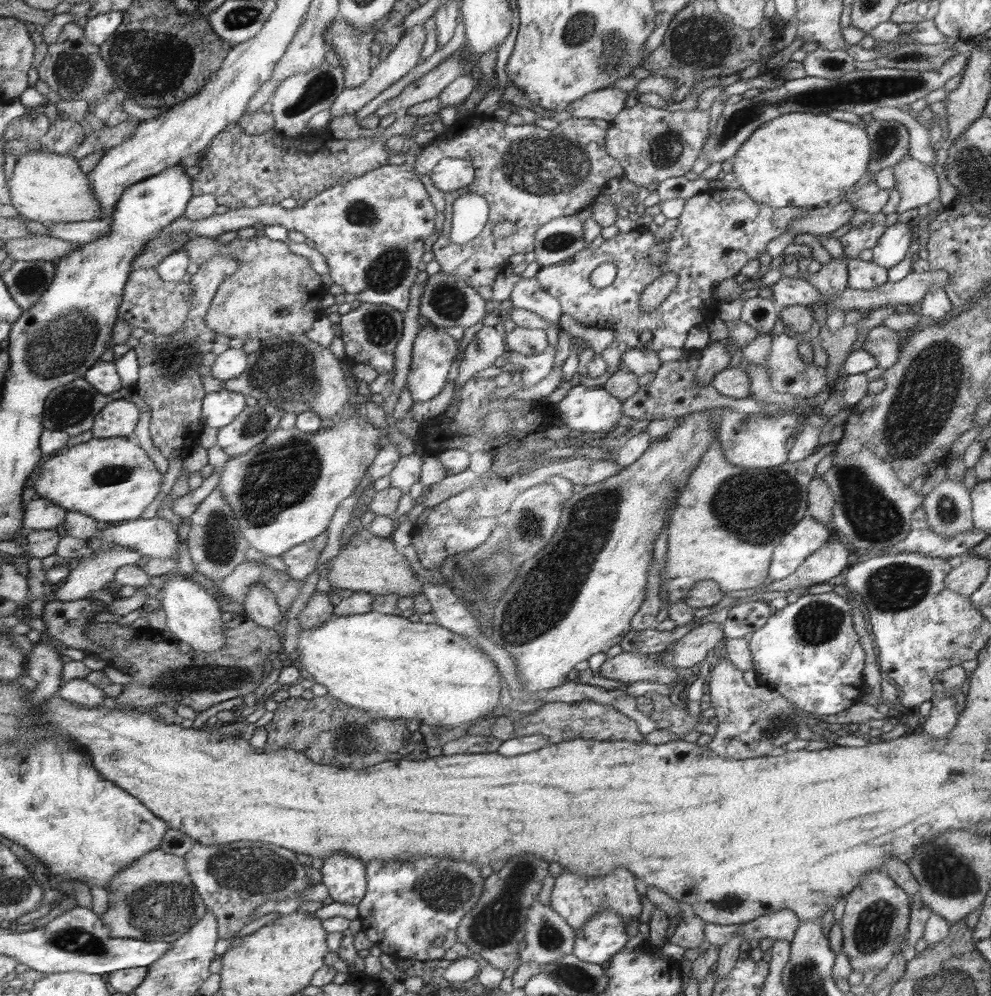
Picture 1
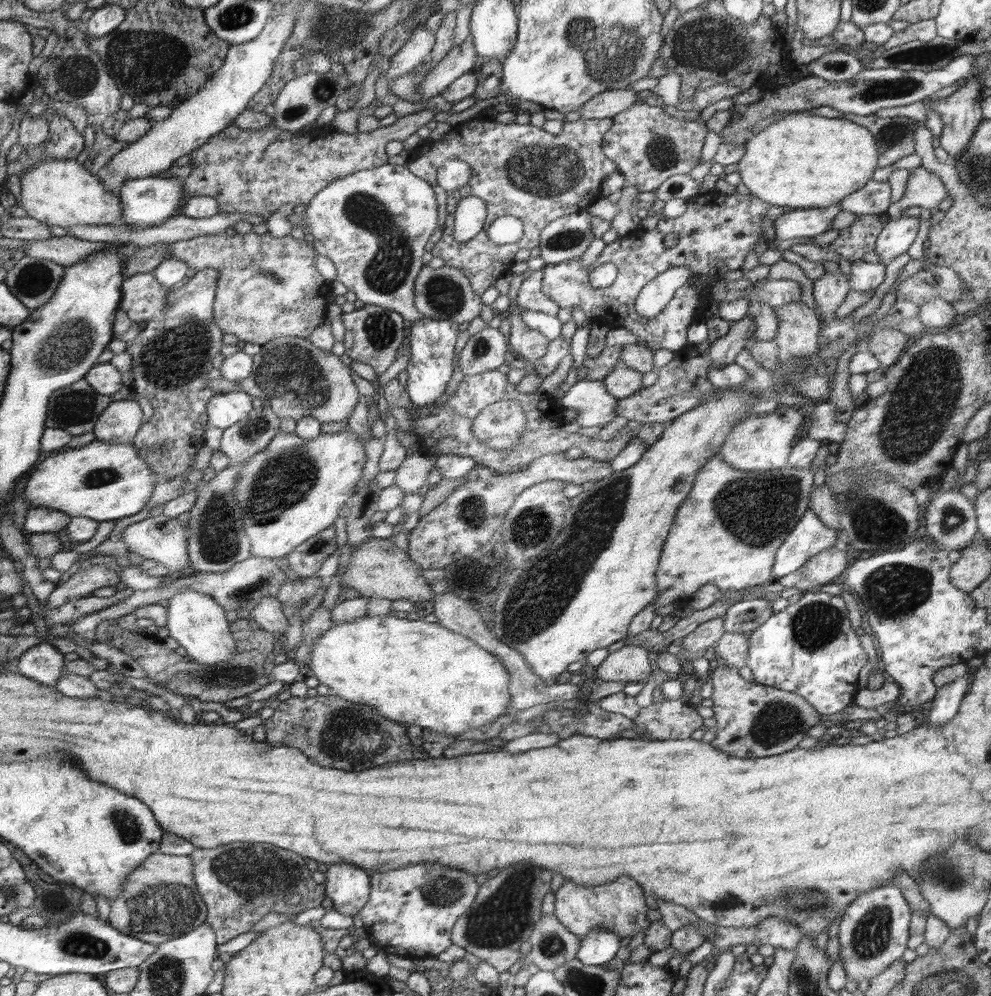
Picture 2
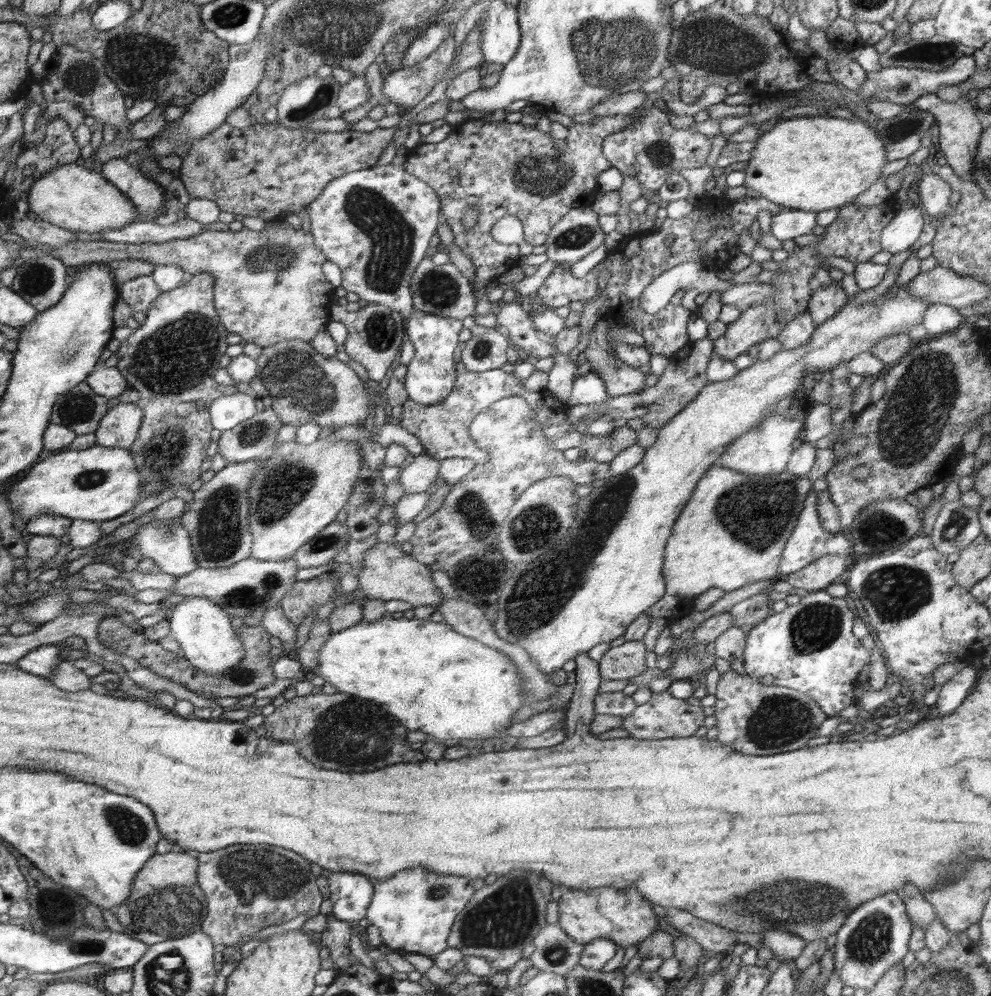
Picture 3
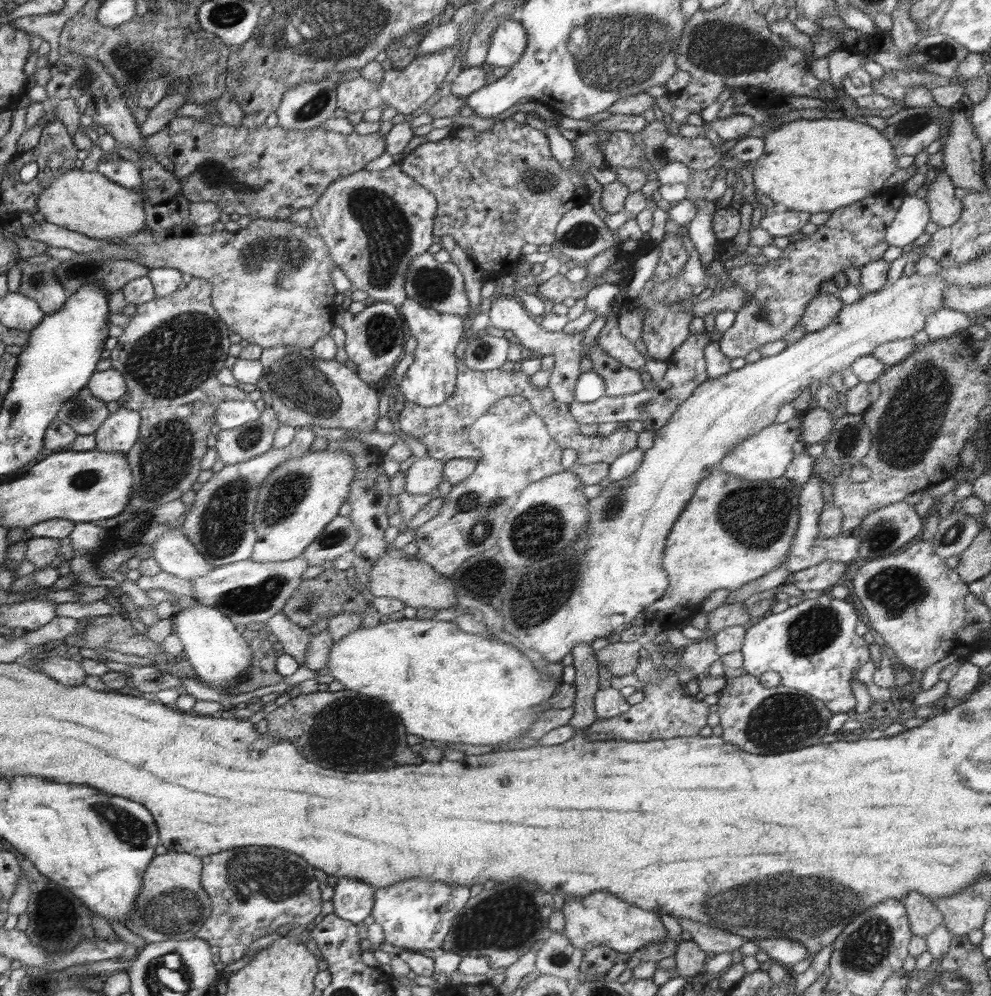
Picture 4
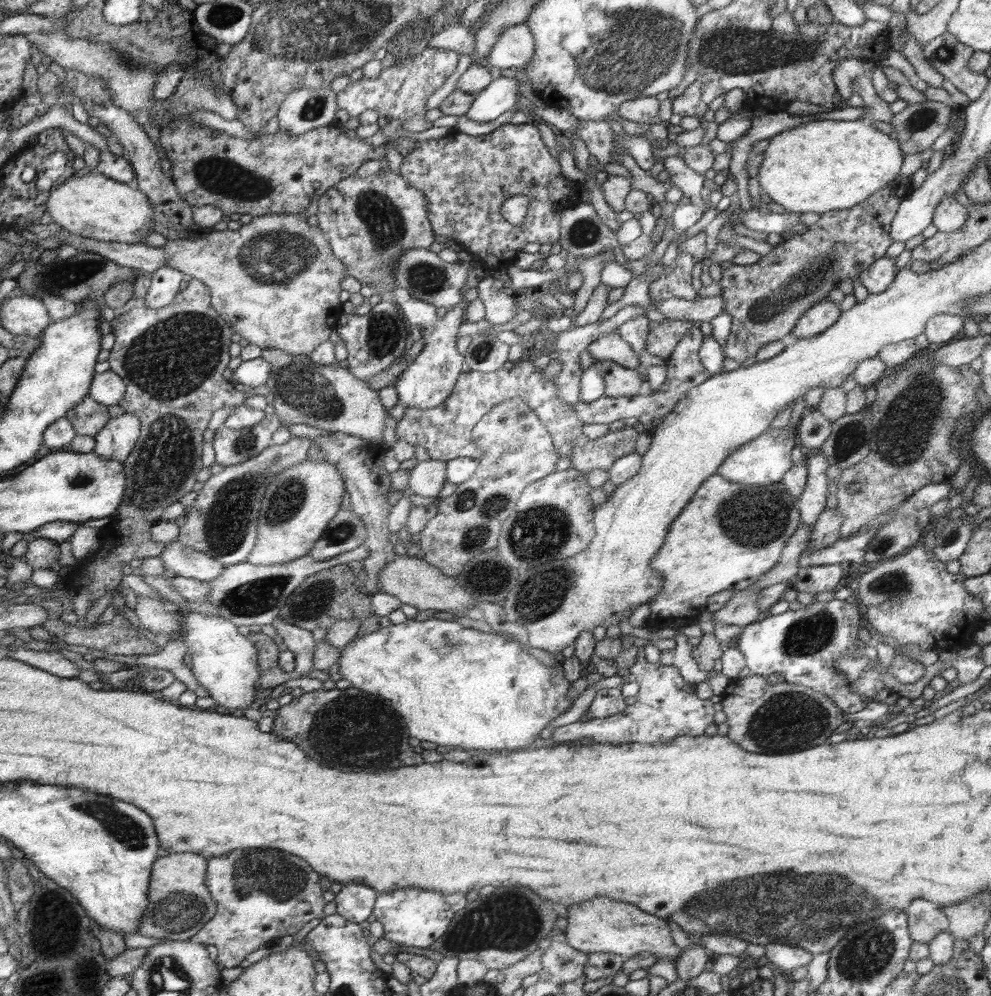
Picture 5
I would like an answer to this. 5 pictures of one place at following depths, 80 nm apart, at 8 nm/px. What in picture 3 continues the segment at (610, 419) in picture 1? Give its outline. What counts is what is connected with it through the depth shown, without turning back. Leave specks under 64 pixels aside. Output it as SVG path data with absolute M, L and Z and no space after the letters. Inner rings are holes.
M596 373L577 376L573 382L573 389L570 398L565 404L574 406L577 404L598 405L601 407L603 402L610 397L607 393L604 381Z

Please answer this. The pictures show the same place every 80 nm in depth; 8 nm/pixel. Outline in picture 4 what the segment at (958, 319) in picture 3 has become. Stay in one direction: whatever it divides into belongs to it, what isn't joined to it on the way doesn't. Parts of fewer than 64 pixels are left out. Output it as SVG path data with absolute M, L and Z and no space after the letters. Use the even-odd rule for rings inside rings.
M948 307L937 310L927 317L925 331L930 341L936 341L966 332L968 326L972 325L972 319L963 312L956 312Z

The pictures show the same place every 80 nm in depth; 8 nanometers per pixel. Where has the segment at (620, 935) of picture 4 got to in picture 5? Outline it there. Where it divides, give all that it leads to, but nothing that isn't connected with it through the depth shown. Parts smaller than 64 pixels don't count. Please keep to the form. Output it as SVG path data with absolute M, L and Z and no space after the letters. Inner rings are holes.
M600 896L592 902L568 908L566 918L568 924L564 928L564 934L567 936L567 943L586 954L610 952L629 959L637 954L648 953L655 954L657 960L671 958L674 961L680 957L680 948L672 940L667 920L658 918L658 915L648 914L641 907Z

